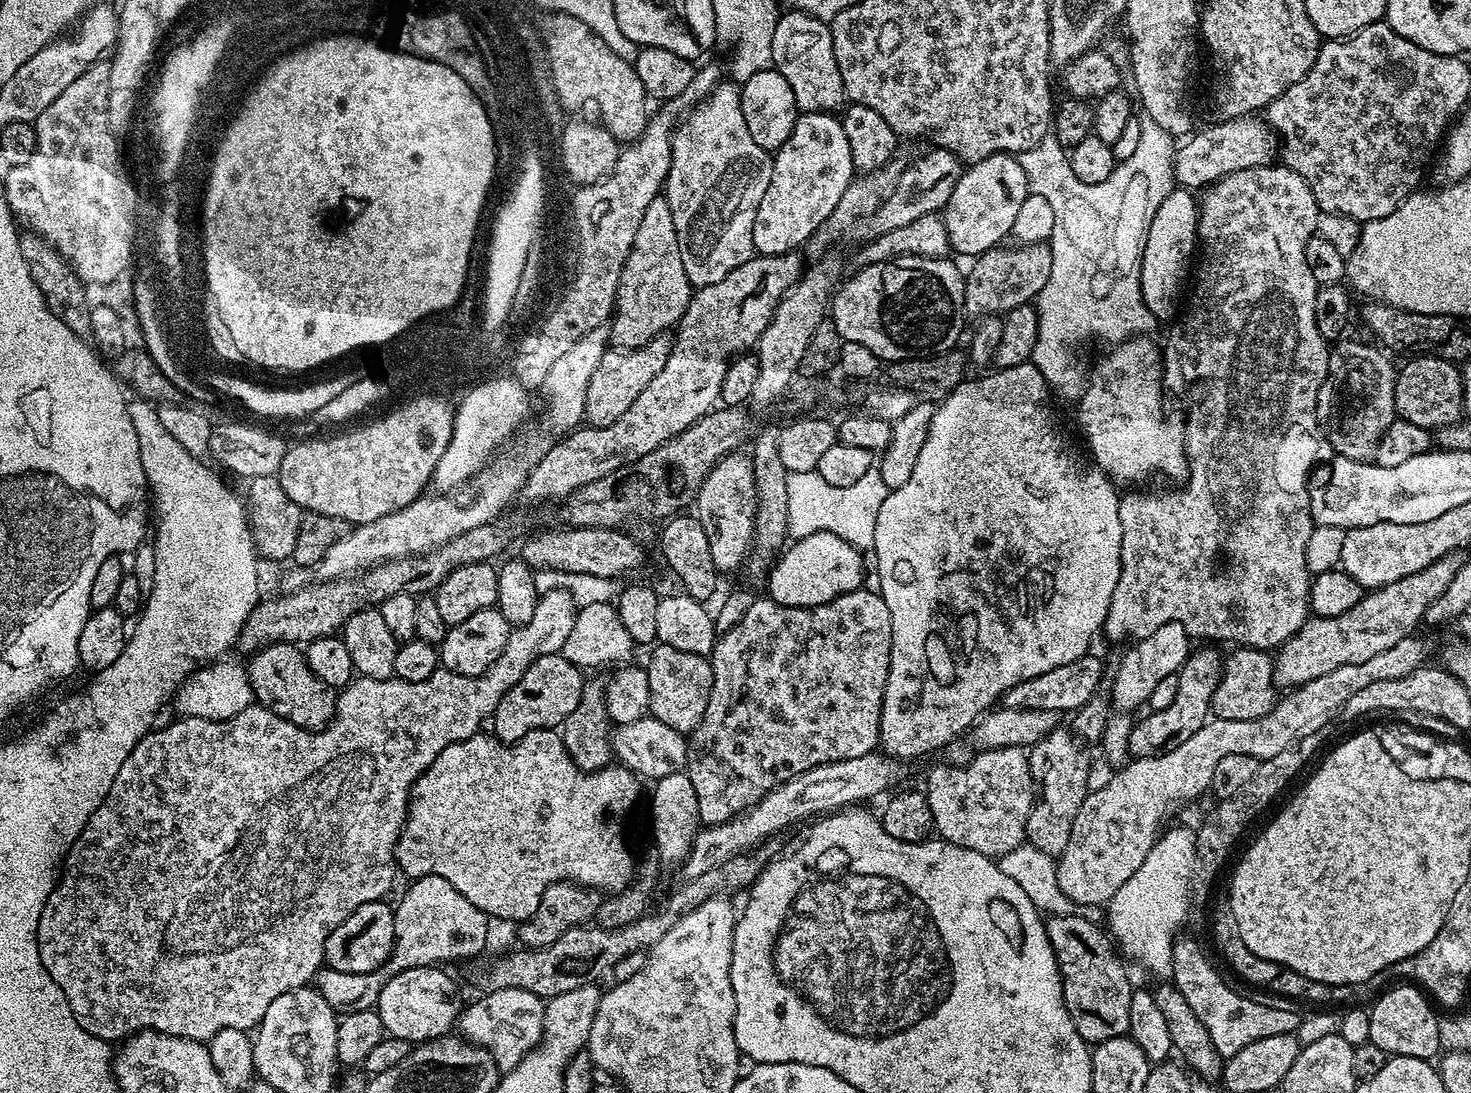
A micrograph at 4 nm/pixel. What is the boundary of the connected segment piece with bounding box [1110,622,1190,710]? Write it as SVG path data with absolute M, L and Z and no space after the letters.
M1166 622L1166 626L1158 626L1150 638L1142 638L1131 645L1132 648L1124 657L1121 658L1120 664L1115 665L1116 676L1112 680L1111 703L1116 704L1117 709L1132 710L1147 705L1150 698L1150 690L1162 682L1162 678L1174 676L1179 673L1180 667L1186 663L1190 655L1190 637L1188 631L1178 622Z

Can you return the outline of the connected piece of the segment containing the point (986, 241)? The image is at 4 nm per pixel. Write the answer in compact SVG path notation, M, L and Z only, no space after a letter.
M996 152L992 156L982 158L977 164L967 165L961 171L942 213L951 251L961 252L962 255L968 256L967 258L975 258L1007 241L1014 226L1014 218L1018 218L1018 209L1022 207L1022 202L1026 202L1028 194L1026 174L1022 171L1019 159L1011 152Z

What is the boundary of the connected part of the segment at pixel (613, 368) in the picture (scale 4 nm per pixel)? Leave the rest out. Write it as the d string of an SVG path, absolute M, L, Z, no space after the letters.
M661 334L637 348L605 352L590 378L590 386L586 386L584 420L594 428L605 428L610 426L610 422L618 422L618 418L622 418L622 414L626 414L626 409L634 403L634 398L650 386L652 379L658 378L672 349L672 341L671 335Z

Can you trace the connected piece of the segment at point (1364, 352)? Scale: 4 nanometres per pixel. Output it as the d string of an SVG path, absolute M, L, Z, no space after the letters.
M1341 339L1328 353L1328 373L1318 390L1316 417L1320 427L1324 429L1324 437L1336 456L1368 462L1375 457L1378 442L1398 416L1395 408L1397 369L1392 368L1391 362L1387 360L1389 357L1379 347L1371 343L1363 344L1360 340L1348 339Z

